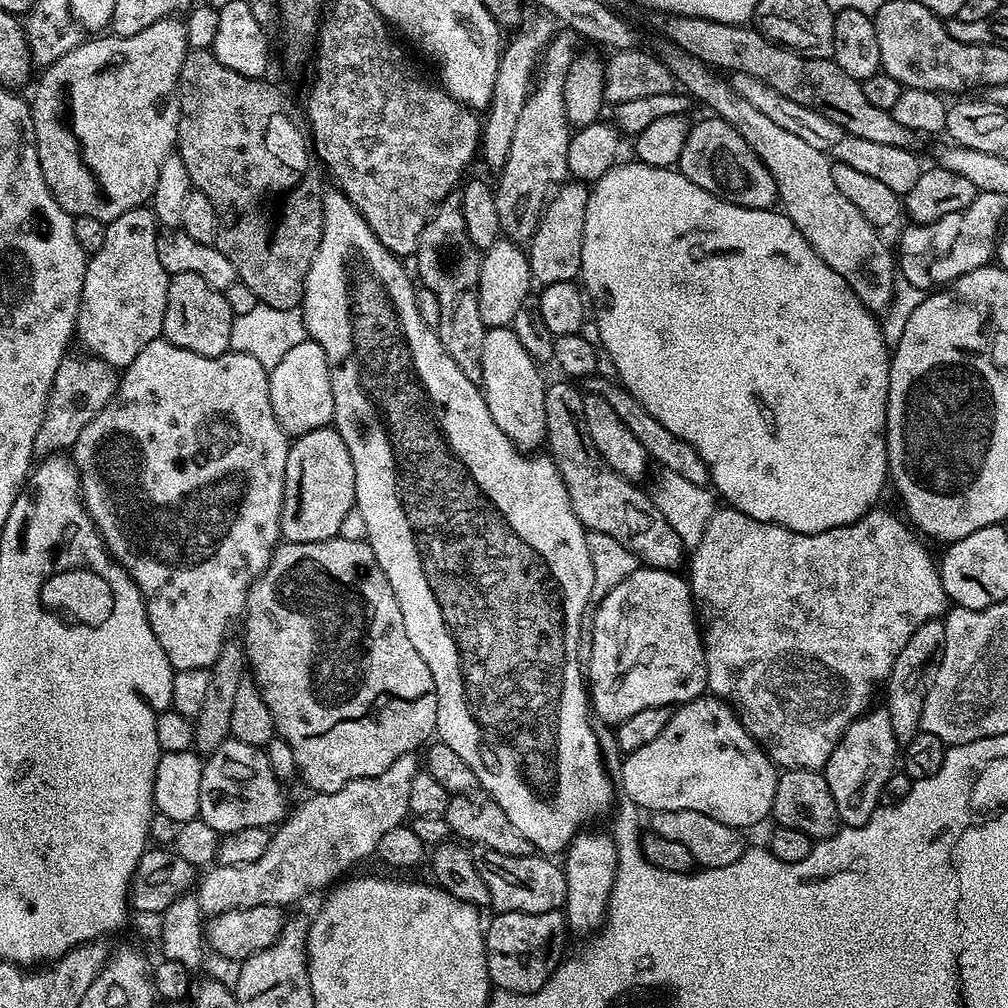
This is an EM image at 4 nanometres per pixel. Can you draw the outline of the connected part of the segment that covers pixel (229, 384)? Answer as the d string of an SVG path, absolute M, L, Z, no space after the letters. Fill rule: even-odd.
M158 338L147 344L142 354L138 354L138 358L134 358L134 362L123 369L112 400L95 416L90 426L82 430L82 434L70 449L71 459L80 473L80 495L88 517L96 523L100 537L104 540L104 547L112 553L112 559L124 567L125 572L139 588L140 595L144 597L144 607L148 609L148 625L152 627L152 633L158 638L176 672L211 669L224 641L229 639L228 627L245 615L250 589L268 569L268 562L281 539L280 511L284 501L284 475L290 437L274 418L274 410L270 406L268 374L269 369L264 368L258 358L245 352L229 350L222 356L203 356L190 350L182 350L169 344L167 340ZM100 448L136 448L136 452L140 452L140 464L132 464L132 460L124 456L124 460L120 460L124 468L112 468L112 472L116 472L116 480L124 480L124 476L128 476L128 480L136 480L136 476L144 476L144 520L128 520L128 516L136 516L136 512L120 512L120 508L112 508L112 500L120 500L120 496L124 496L128 488L120 488L120 484L116 484L116 488L112 488L112 496L104 492L104 472L96 472L96 468L92 468L92 456L116 456L116 452L100 452ZM136 532L144 532L144 540L140 540L140 544L136 544Z

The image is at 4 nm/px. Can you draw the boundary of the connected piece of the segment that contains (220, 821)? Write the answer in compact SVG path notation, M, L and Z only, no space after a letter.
M223 740L202 764L199 819L205 820L217 834L247 828L268 828L275 825L286 812L280 788L281 783L273 773L267 751L241 740Z

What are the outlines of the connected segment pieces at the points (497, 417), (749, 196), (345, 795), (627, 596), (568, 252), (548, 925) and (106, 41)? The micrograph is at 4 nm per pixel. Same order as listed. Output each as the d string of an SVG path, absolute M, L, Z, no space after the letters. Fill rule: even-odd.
M489 327L484 333L482 344L480 346L480 378L479 387L482 389L484 402L490 410L490 418L512 440L513 444L521 450L536 450L536 448L545 443L546 433L544 430L544 397L546 387L544 380L540 377L541 370L536 361L533 360L530 353L523 348L512 331L511 327Z
M719 118L713 121L713 124L693 127L689 131L684 149L680 152L679 171L713 196L727 197L731 203L740 204L743 208L757 208L765 214L771 213L774 208L772 187L762 162L737 129ZM744 176L748 181L744 181Z
M412 754L403 756L386 770L382 770L382 774L351 780L340 790L309 795L309 800L298 805L293 812L291 809L283 823L275 829L277 832L271 833L266 850L262 858L258 858L258 862L246 862L246 866L216 866L208 870L213 872L206 873L204 881L202 876L199 881L200 892L198 891L201 913L229 912L231 908L249 908L259 904L280 908L285 906L284 904L292 904L295 900L302 899L307 892L316 892L319 888L327 889L333 885L345 875L343 872L347 868L354 867L359 860L371 857L375 853L386 830L399 828L409 819L410 782L418 770L416 758Z
M641 567L624 581L608 590L595 605L590 616L592 645L587 649L586 687L590 708L600 720L609 726L621 724L626 718L647 708L668 708L689 704L707 689L702 632L688 581L675 571Z
M568 182L565 188L559 188L551 193L544 212L546 216L539 217L540 225L528 248L526 247L529 277L535 283L537 280L537 285L540 286L575 281L580 271L580 231L584 225L589 189L580 182Z
M555 910L542 914L497 911L492 921L487 921L484 933L484 957L488 979L499 991L530 994L548 981L562 959L566 917Z
M180 18L159 20L154 26L146 26L146 30L138 30L138 34L130 34L129 36L100 34L95 38L88 39L85 39L74 50L70 50L70 54L58 58L58 62L47 65L41 71L44 73L41 74L40 81L36 84L36 97L31 97L30 100L32 125L34 126L36 153L40 159L42 174L46 178L48 189L50 189L52 195L55 196L65 211L73 217L92 217L109 224L114 218L126 214L126 210L134 210L147 205L151 201L152 191L155 188L155 182L158 180L162 162L168 156L173 155L176 148L176 126L178 123L178 108L174 103L173 93L177 91L182 62L190 49L186 42L184 20Z

